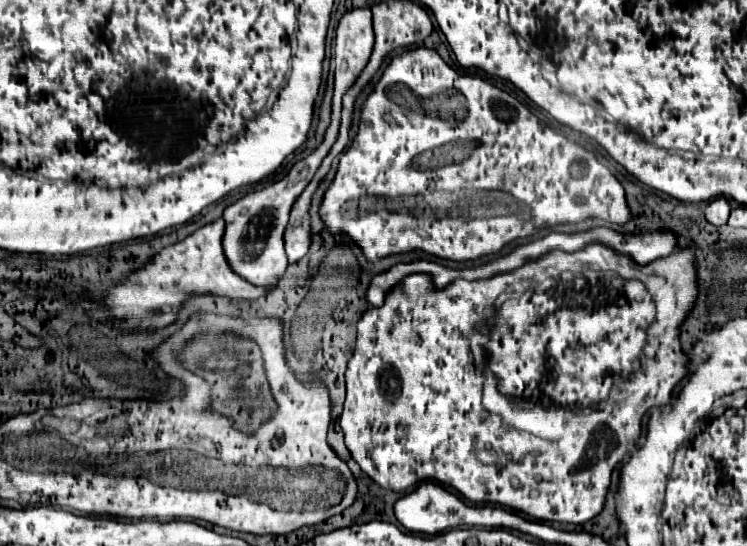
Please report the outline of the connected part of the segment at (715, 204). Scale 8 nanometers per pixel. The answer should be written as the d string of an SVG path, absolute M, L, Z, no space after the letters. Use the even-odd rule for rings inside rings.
M716 198L706 208L706 220L714 226L724 226L728 222L728 214L730 214L730 204L726 202L726 198Z

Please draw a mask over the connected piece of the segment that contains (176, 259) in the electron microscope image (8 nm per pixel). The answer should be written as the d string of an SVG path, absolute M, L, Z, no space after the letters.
M218 218L212 224L206 224L204 228L196 230L190 234L186 240L172 244L164 248L154 260L132 274L126 284L116 286L108 290L106 296L106 310L96 308L98 320L106 320L106 316L120 318L116 326L120 328L162 328L174 322L176 312L180 308L180 302L188 298L188 294L218 294L218 296L228 296L228 298L244 298L244 300L254 300L266 294L262 286L252 286L250 282L244 282L244 278L238 278L234 270L230 270L228 260L224 258L224 248L222 248L222 236L224 236L224 220Z

